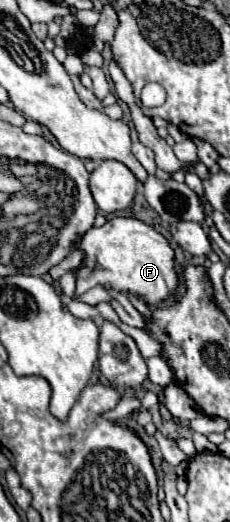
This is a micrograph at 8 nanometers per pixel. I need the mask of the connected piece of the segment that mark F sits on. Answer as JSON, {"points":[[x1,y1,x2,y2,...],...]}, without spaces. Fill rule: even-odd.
{"points":[[113,218,101,228,91,228,75,248,85,252,85,260,77,270,77,294,101,284,105,288,115,288,123,294,137,294,149,304,157,304,173,294,177,288,177,274,173,262,173,248,169,242,155,232,151,226,137,218]]}

